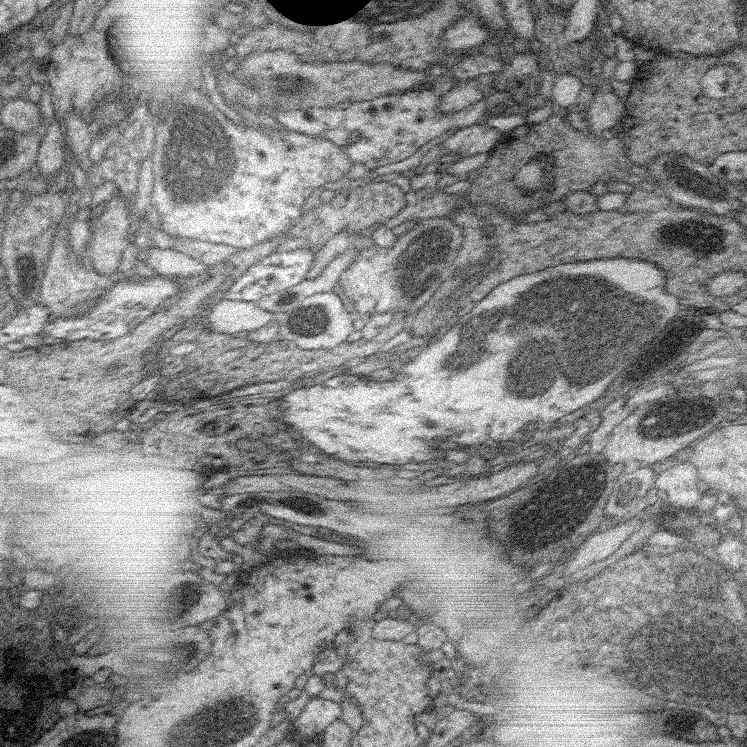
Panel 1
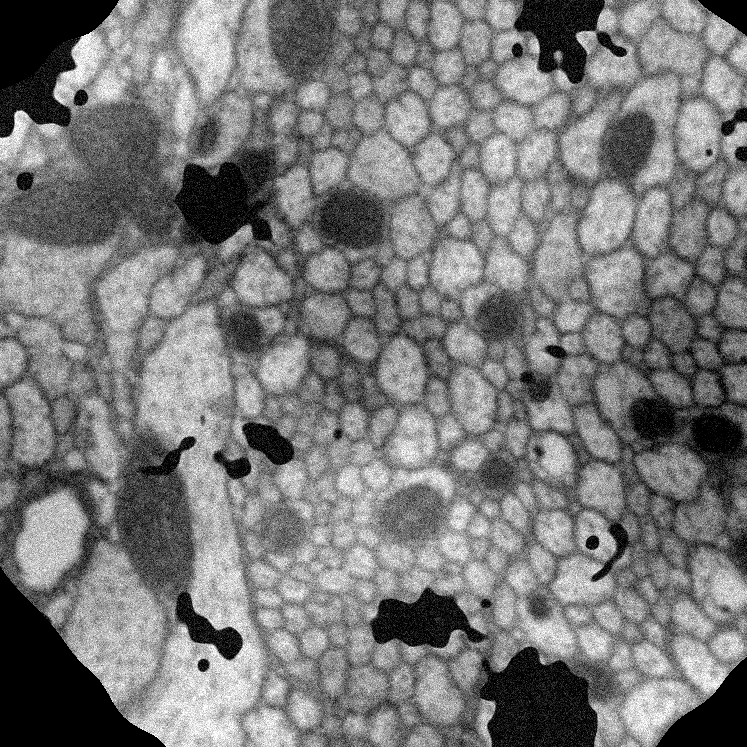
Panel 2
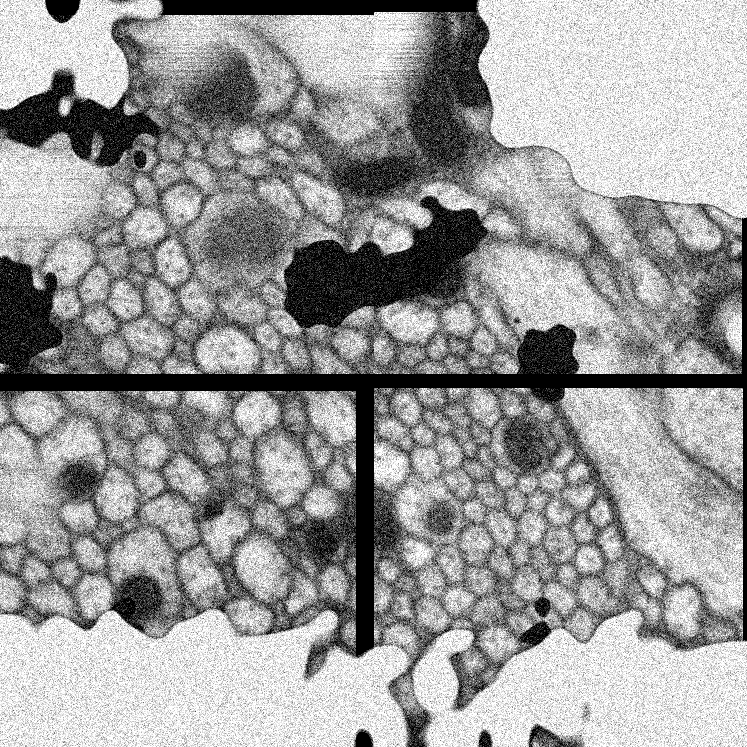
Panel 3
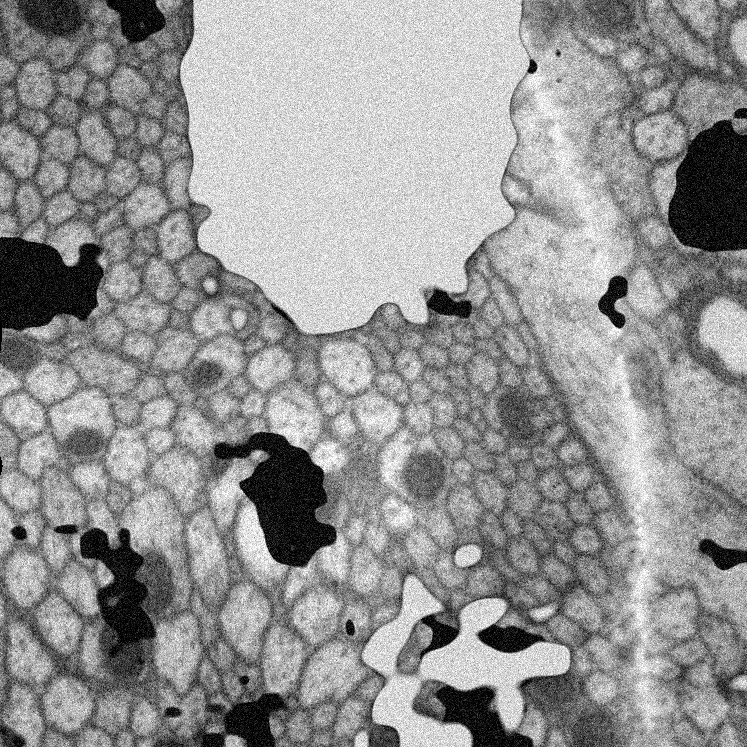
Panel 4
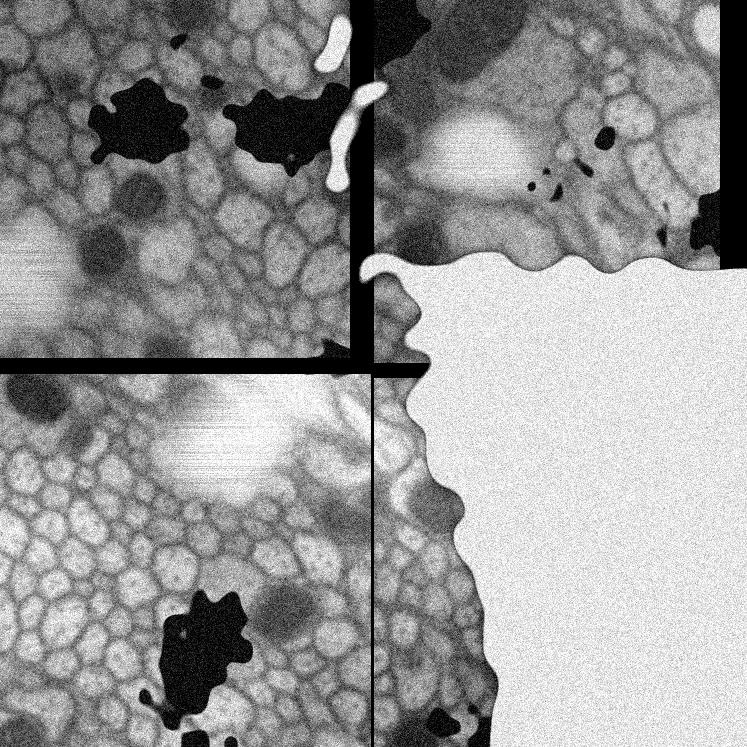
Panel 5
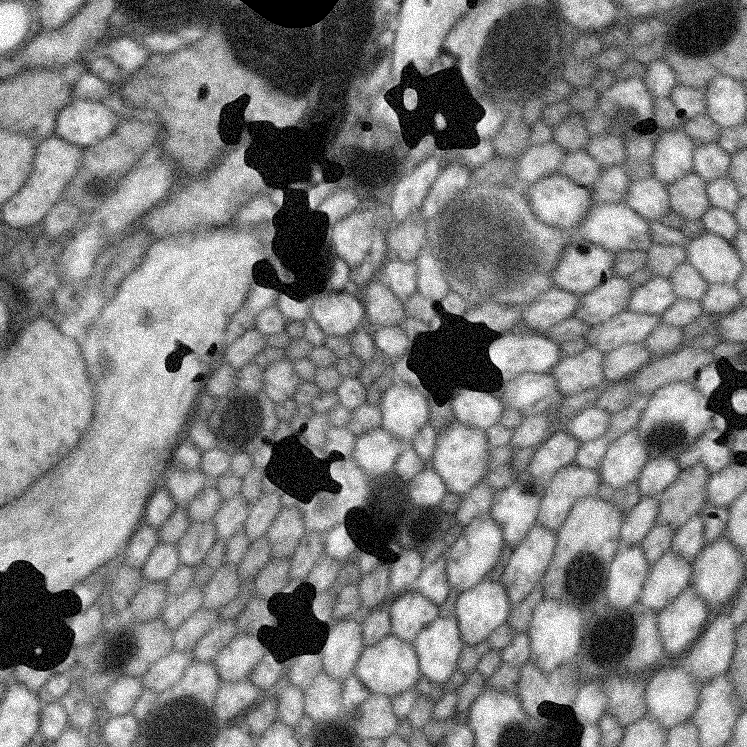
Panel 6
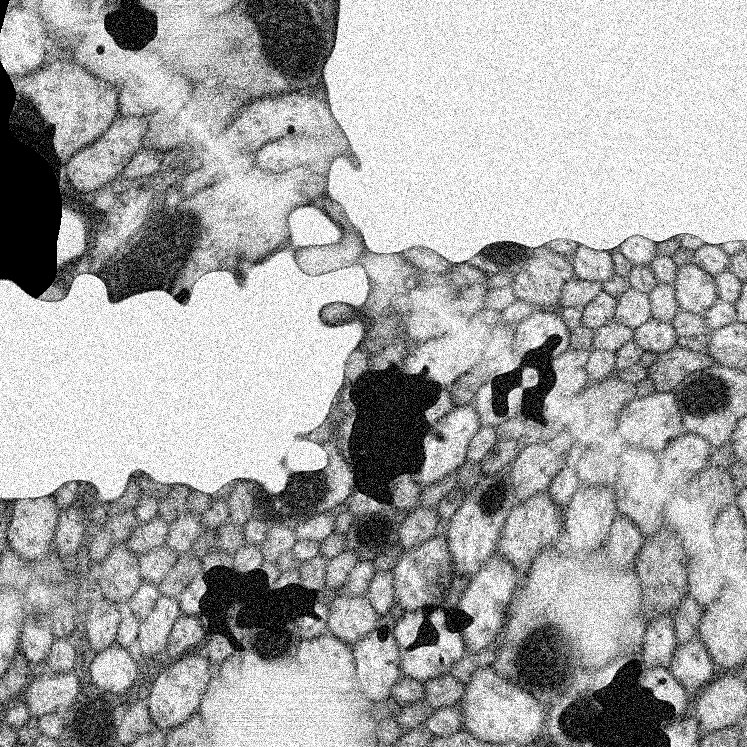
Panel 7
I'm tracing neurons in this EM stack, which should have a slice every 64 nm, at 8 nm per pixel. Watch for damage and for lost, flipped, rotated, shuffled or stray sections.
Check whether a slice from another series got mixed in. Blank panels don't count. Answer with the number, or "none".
1

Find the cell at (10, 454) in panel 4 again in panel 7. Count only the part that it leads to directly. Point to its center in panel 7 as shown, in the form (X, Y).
(712, 488)

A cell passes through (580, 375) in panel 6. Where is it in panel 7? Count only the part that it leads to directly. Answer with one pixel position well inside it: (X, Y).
(567, 369)

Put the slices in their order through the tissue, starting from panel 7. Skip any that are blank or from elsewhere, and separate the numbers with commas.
7, 2, 5, 4, 3, 6

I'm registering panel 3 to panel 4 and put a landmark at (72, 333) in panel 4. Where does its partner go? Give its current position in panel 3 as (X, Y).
(80, 353)

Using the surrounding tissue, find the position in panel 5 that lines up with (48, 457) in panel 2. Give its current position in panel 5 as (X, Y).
(672, 225)

